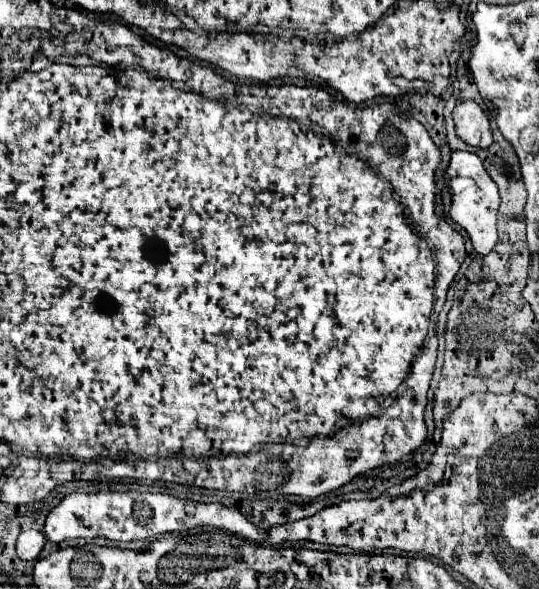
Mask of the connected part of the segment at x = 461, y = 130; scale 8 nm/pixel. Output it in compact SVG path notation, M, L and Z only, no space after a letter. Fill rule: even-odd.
M473 100L459 102L453 110L453 122L455 122L457 136L463 142L475 148L489 148L491 144L489 120L477 102Z

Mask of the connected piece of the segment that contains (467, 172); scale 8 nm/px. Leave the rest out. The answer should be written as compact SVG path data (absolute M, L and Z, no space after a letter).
M453 152L451 162L447 166L447 176L451 178L451 218L461 228L465 228L477 254L489 254L497 244L497 184L489 178L489 174L483 168L483 162L473 152Z

